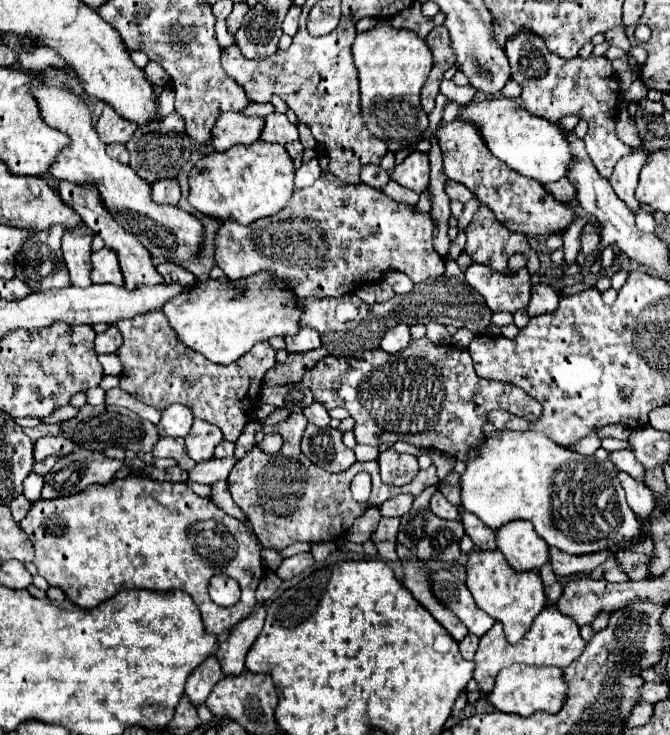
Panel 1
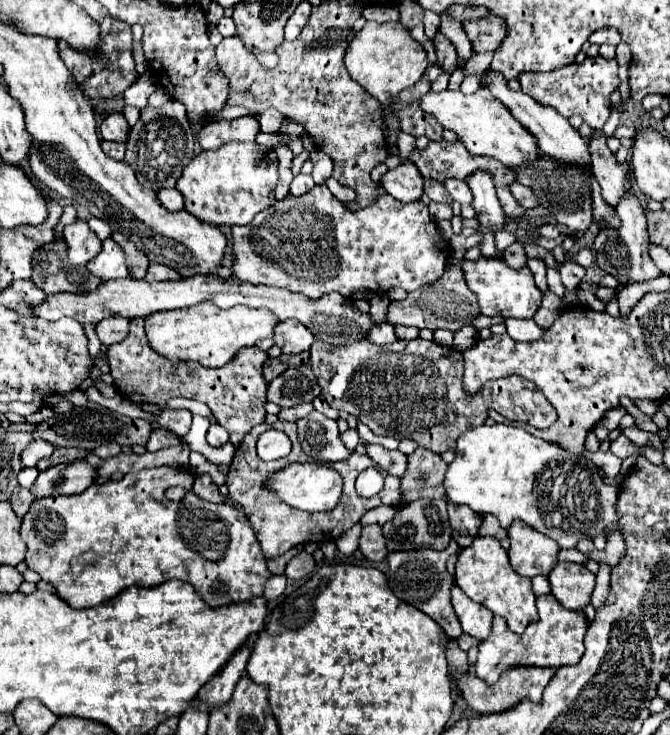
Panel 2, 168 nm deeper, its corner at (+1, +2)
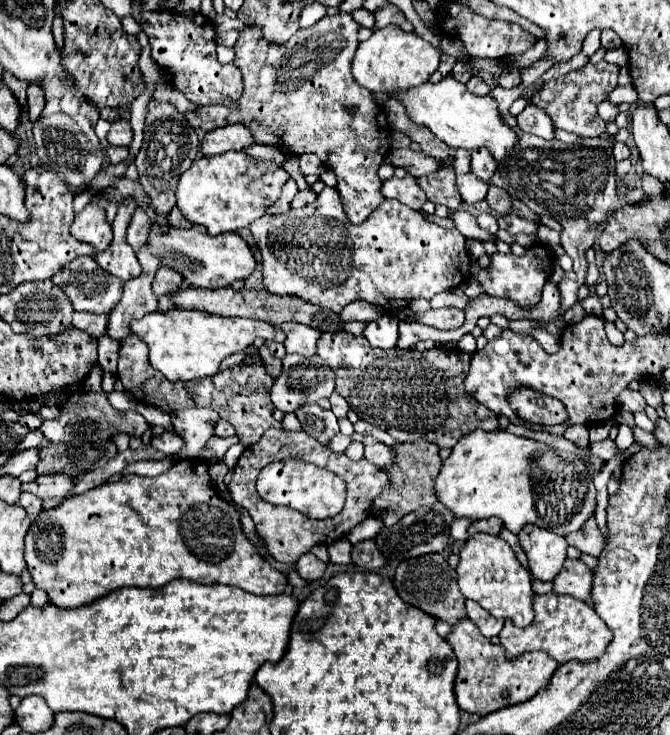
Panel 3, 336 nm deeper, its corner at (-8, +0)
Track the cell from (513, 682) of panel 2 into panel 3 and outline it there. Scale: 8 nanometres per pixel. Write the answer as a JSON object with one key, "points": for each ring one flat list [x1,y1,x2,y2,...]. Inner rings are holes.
{"points":[[459,618,459,622,453,626,445,640,459,660,455,684,457,704,469,714,487,716,495,710,521,704,533,698,541,688,549,684,549,678,559,666,553,658,545,656,545,652,527,652,511,660,505,658,503,648,499,644,491,644,485,636,481,636,481,632,473,626,469,618]]}

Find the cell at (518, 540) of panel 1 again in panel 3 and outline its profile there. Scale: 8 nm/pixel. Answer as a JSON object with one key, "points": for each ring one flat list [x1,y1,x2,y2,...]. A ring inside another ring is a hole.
{"points":[[527,524,519,532,521,548,527,554,529,570,539,580,553,580,563,562,567,552,567,540,563,536,557,536,555,532,549,532,547,528,539,528,535,524]]}

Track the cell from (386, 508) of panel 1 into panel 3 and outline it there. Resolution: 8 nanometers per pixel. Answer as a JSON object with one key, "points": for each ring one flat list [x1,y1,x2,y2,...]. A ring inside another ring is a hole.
{"points":[[367,516,363,522,359,522,355,528,349,530,349,534,345,536,351,544,357,544,357,542,363,542,363,540,371,540,373,536,377,536,377,532,381,530,381,522,373,516]]}

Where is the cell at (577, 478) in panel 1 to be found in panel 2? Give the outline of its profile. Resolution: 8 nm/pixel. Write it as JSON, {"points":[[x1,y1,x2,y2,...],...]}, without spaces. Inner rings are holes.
{"points":[[494,424,494,426,478,426,476,430,468,430,458,438,456,460,448,466,444,478,446,496,450,502,466,504,478,514,494,514,500,520,502,528,508,528,514,518,524,520,530,528,550,536,558,542,560,548,576,548,580,540,594,540,604,532,606,526,618,524,618,486,610,486,604,482,602,470,592,464,586,456,568,454,560,450,556,444,546,442,528,434,524,428]]}

